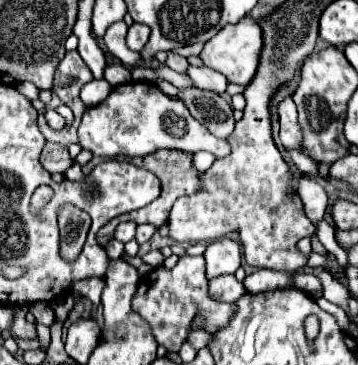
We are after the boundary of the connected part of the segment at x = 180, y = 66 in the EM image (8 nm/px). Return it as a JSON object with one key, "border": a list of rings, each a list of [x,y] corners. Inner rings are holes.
{"border":[[[169,51],[169,53],[167,53],[167,61],[165,61],[165,65],[167,65],[167,67],[171,67],[173,71],[177,71],[177,73],[185,73],[185,71],[187,71],[187,67],[189,67],[187,59],[185,59],[185,57],[181,57],[181,55],[177,55],[177,53],[173,53],[173,51]]]}

